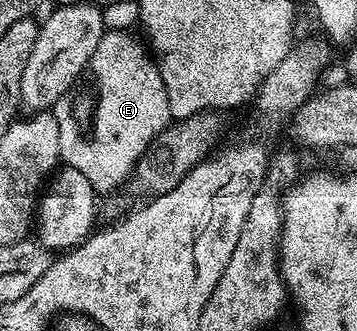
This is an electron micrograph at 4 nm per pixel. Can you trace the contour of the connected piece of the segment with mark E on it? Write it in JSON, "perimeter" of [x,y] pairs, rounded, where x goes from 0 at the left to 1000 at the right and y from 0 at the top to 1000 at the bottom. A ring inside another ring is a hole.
{"perimeter":[[[297,88],[272,127],[249,190],[272,230],[272,356],[255,417],[221,408],[221,381],[199,344],[190,305],[171,305],[146,329],[171,399],[165,474],[216,508],[249,544],[269,589],[289,592],[342,547],[364,541],[389,474],[409,459],[437,405],[473,381],[482,353],[462,254],[437,202],[431,172],[409,136],[345,91]]]}

